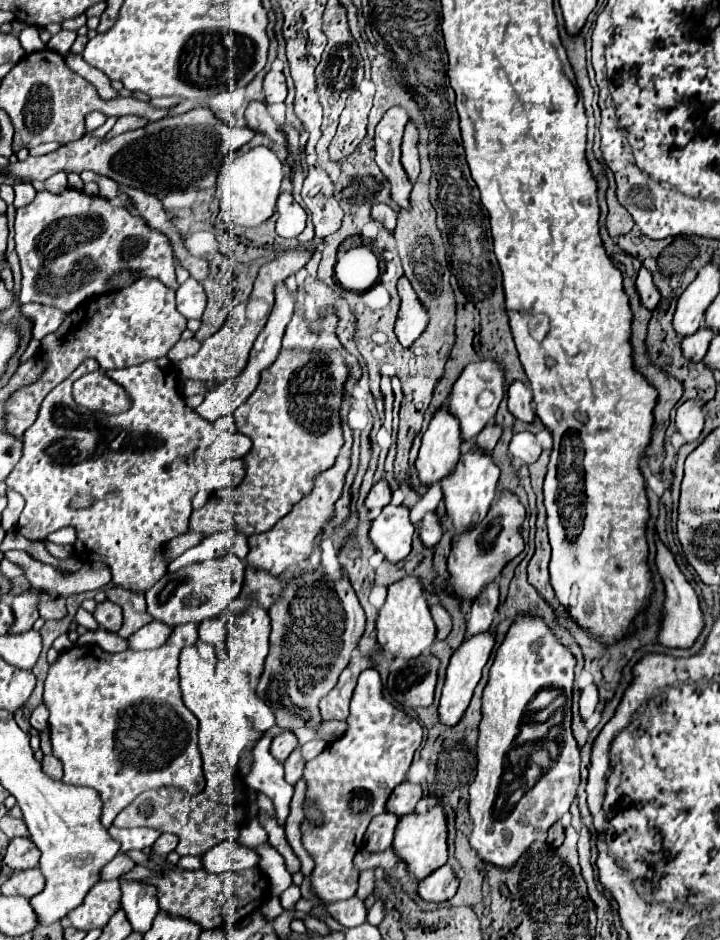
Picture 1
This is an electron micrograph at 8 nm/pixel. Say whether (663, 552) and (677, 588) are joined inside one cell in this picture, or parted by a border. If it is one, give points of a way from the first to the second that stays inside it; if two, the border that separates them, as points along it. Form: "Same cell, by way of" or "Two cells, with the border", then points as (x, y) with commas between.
Same cell, by way of (678, 587)

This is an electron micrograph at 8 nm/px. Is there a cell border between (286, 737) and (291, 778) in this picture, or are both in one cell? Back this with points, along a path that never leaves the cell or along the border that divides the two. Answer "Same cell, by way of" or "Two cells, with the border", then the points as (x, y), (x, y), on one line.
Two cells, with the border (283, 763), (290, 757), (290, 754), (294, 750), (296, 750), (296, 748), (299, 747)

